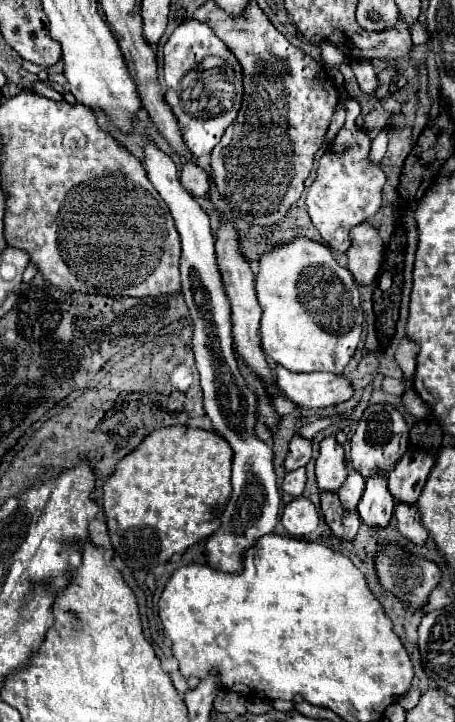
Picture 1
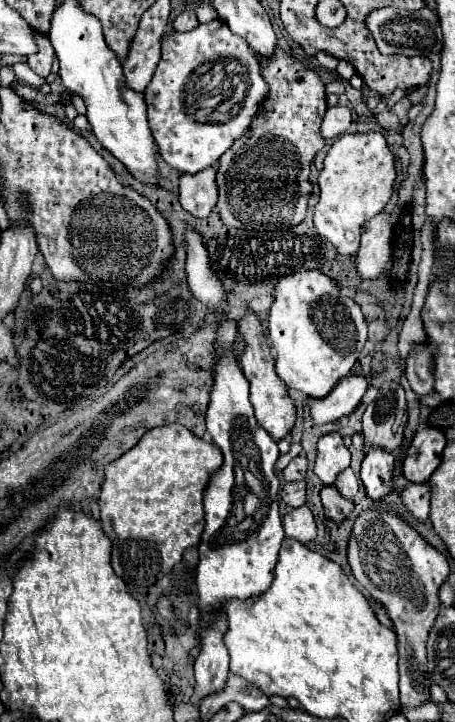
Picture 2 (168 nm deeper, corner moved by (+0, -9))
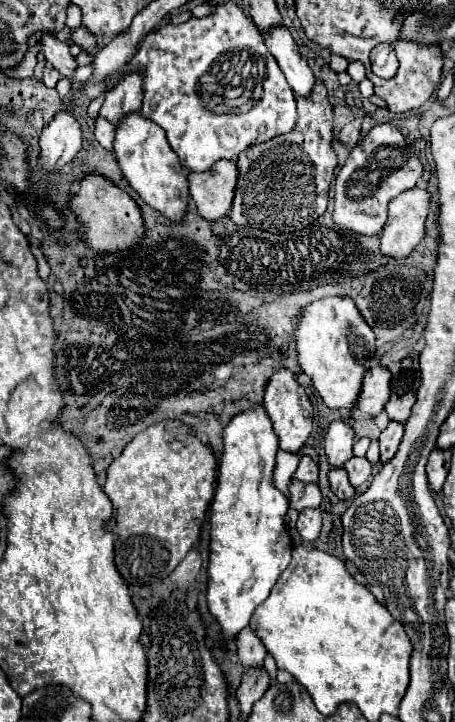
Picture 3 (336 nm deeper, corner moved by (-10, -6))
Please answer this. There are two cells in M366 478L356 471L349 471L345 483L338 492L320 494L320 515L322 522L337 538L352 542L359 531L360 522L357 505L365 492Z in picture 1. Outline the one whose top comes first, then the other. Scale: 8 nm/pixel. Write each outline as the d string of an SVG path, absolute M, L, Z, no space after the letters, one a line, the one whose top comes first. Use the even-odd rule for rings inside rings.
M349 471L345 483L337 492L341 507L348 511L357 511L357 505L365 492L366 478L356 471Z
M322 492L320 499L322 522L326 523L326 527L329 527L337 538L352 542L362 525L359 513L343 509L337 493Z

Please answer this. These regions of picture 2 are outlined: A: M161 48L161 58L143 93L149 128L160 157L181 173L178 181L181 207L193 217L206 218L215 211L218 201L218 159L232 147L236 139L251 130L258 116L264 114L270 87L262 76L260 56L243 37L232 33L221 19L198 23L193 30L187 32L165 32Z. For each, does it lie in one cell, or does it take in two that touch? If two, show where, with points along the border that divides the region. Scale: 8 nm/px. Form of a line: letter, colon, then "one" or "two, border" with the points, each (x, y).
A: two, border (216, 165), (208, 166), (198, 172), (183, 172), (181, 174)

